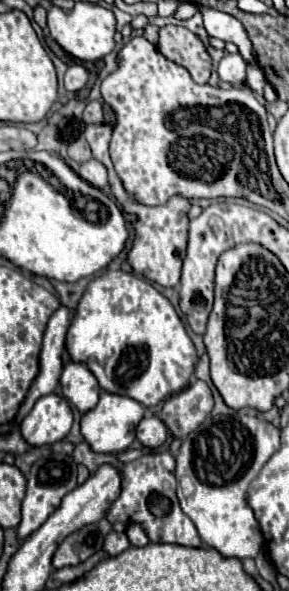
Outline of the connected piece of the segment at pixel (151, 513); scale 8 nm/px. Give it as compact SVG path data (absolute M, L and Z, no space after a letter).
M155 452L155 454L145 454L129 464L123 464L119 468L119 474L121 474L121 494L119 498L111 504L111 508L107 510L107 520L113 524L113 522L119 522L123 520L125 524L139 524L145 534L149 536L149 540L153 544L179 544L179 546L189 546L189 548L205 548L203 542L199 540L199 534L197 534L197 528L195 524L183 514L183 510L179 508L179 502L177 502L177 496L175 496L175 458L169 454L169 452Z

